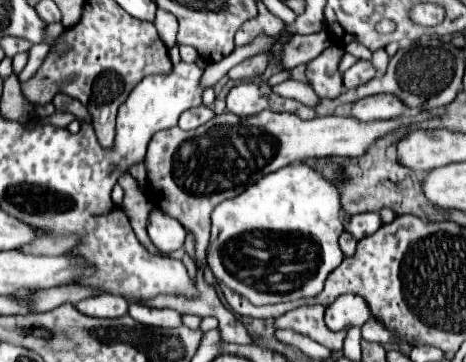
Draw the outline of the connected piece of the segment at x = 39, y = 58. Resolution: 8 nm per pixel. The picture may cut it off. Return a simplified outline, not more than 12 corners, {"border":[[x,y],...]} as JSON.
{"border":[[33,45],[19,81],[33,77],[43,65],[49,45]]}

